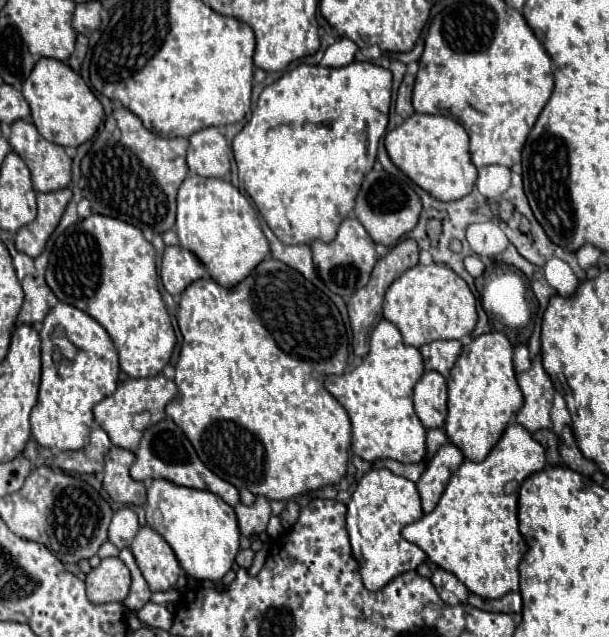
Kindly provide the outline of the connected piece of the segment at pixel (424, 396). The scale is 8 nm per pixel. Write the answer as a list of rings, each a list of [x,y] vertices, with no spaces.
[[[426,371],[414,387],[414,409],[426,429],[446,421],[446,379],[438,371]]]

